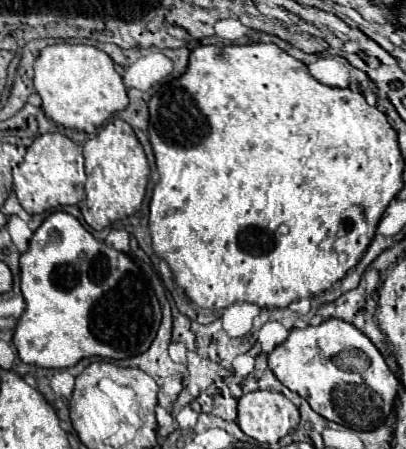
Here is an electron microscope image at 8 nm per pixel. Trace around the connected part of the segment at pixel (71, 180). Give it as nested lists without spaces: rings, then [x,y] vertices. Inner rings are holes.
[[[43,133],[27,147],[23,163],[17,165],[13,189],[27,213],[45,213],[65,205],[77,205],[85,197],[83,187],[86,180],[82,147],[73,143],[67,135]]]

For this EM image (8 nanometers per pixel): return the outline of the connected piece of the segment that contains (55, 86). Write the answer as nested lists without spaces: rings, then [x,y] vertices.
[[[47,45],[35,61],[35,91],[41,95],[41,107],[49,119],[85,133],[95,133],[113,113],[129,105],[127,87],[115,71],[113,59],[91,45]]]

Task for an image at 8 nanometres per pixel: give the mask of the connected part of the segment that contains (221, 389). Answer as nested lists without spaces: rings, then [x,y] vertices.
[[[225,378],[215,379],[213,384],[207,389],[206,393],[213,398],[213,409],[211,413],[225,419],[225,421],[235,421],[237,417],[238,400],[232,396]]]

